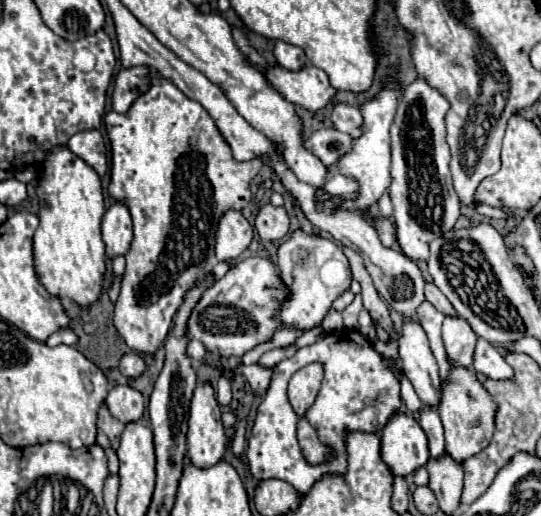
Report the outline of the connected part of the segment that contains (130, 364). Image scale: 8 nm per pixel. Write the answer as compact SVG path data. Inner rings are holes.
M124 354L120 360L120 372L128 378L138 378L146 370L146 362L140 354Z

